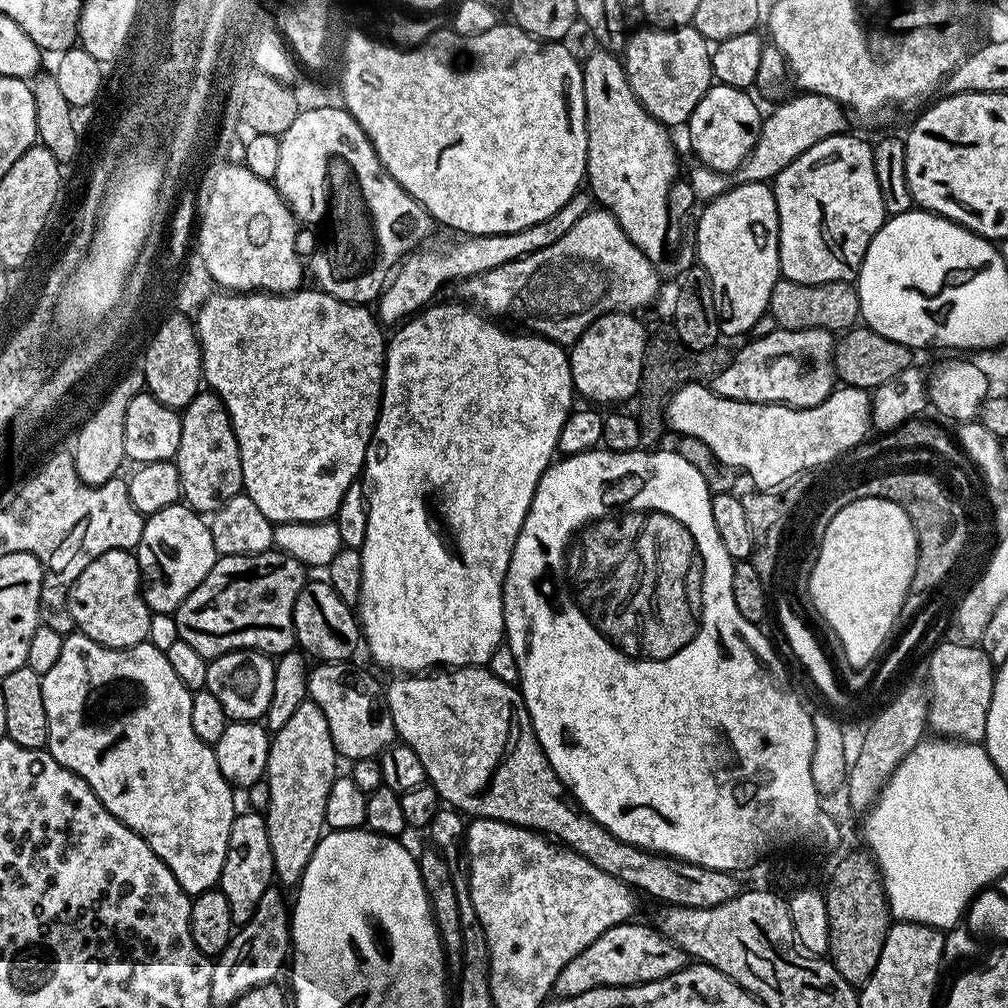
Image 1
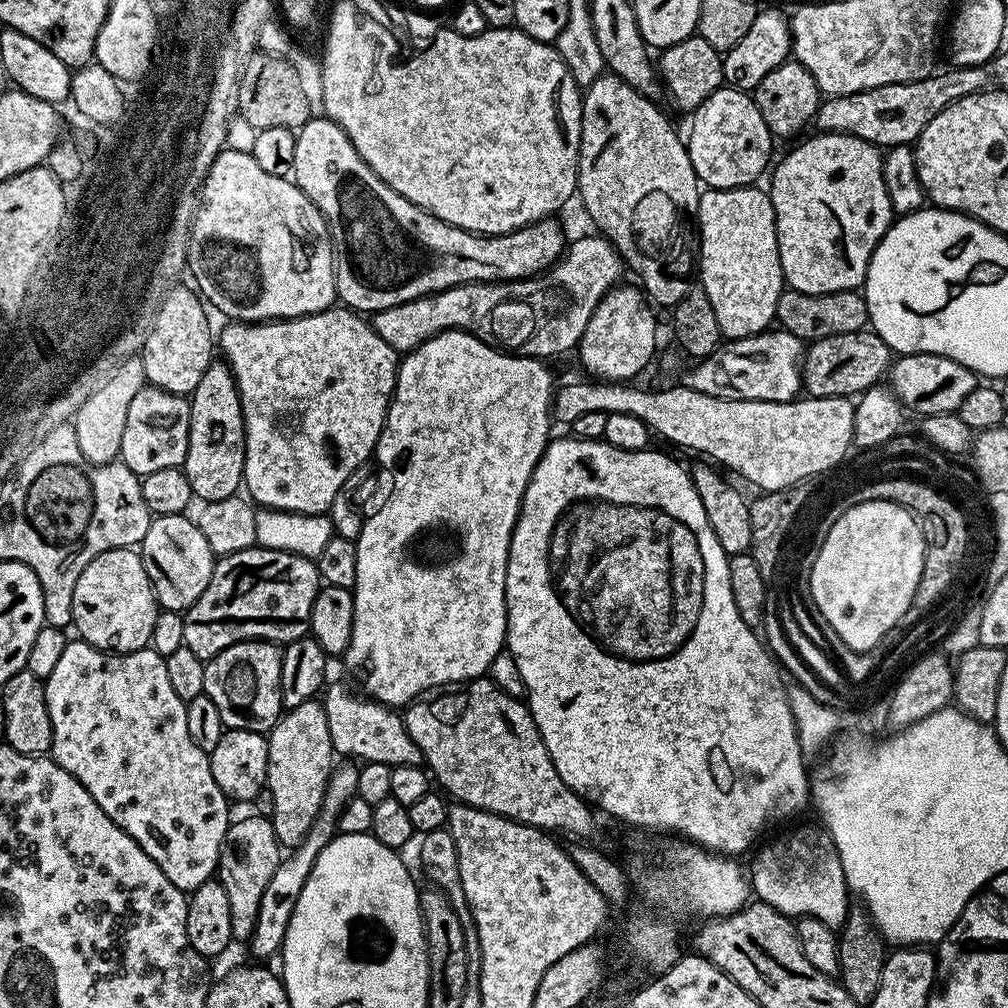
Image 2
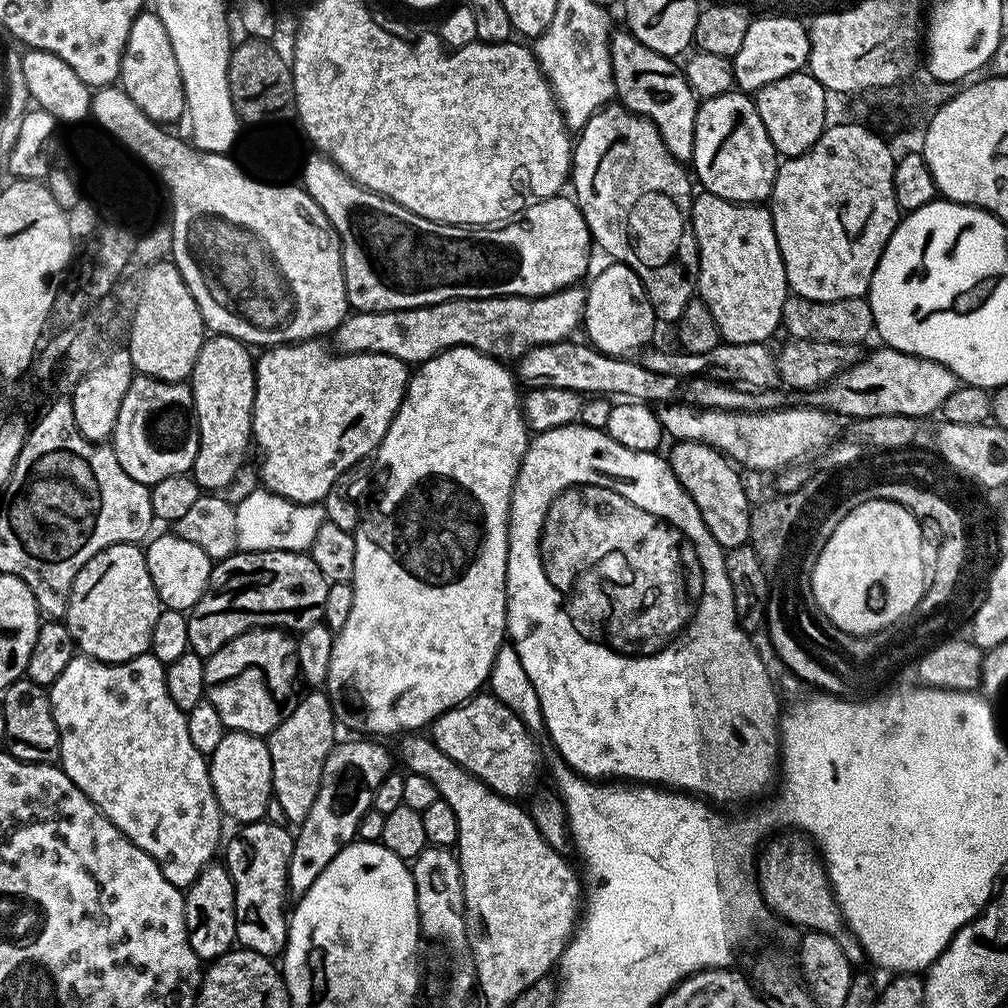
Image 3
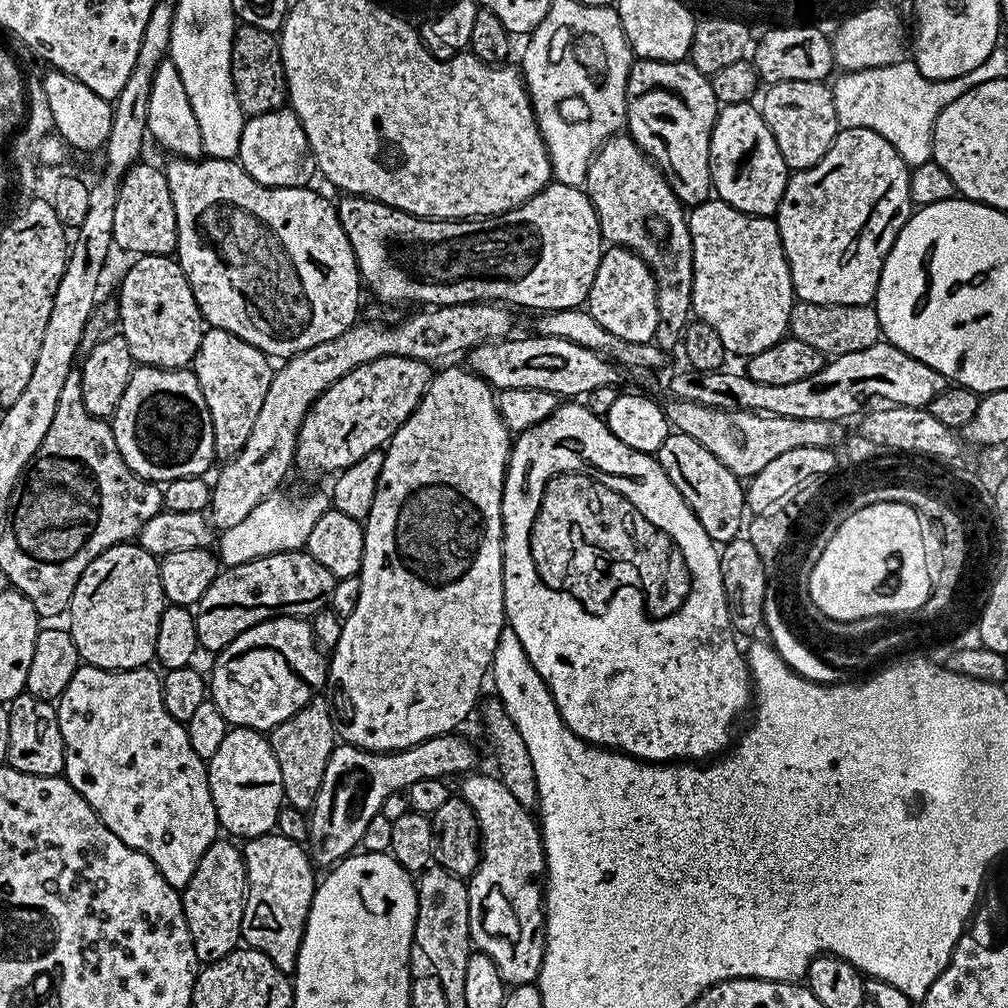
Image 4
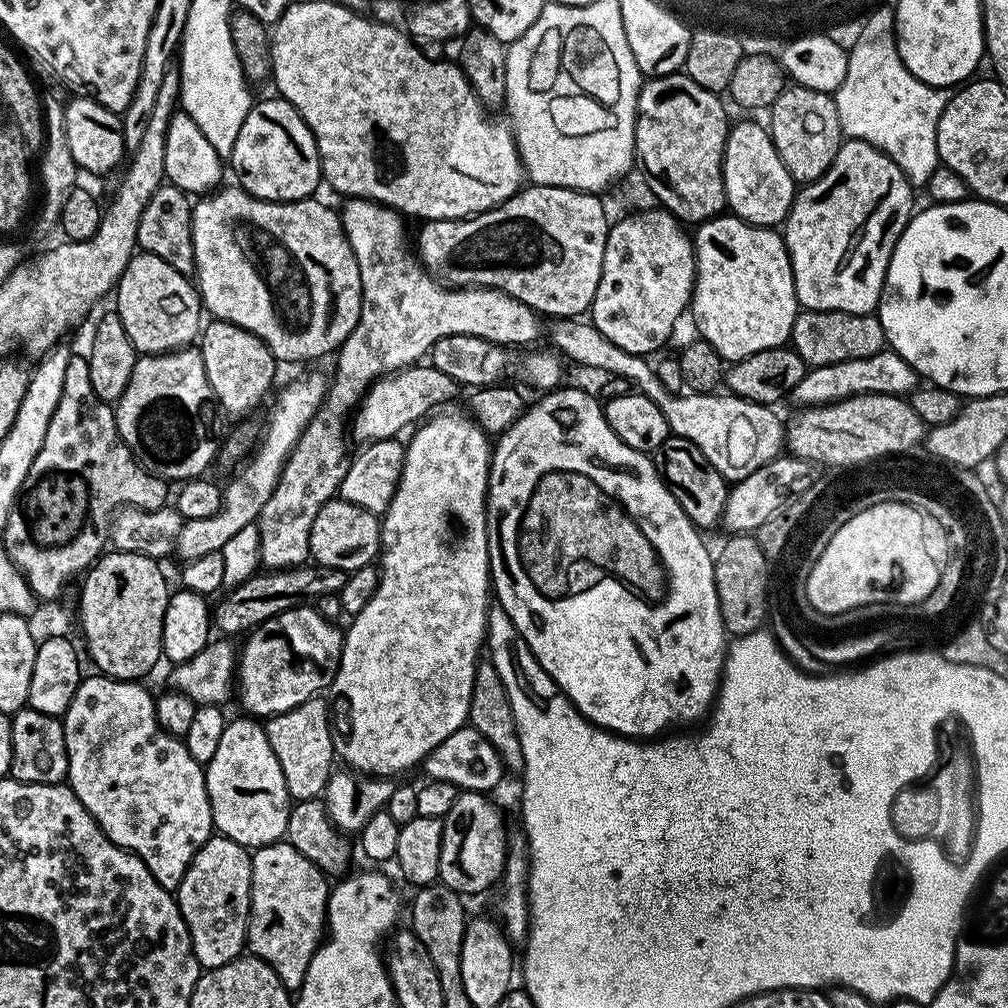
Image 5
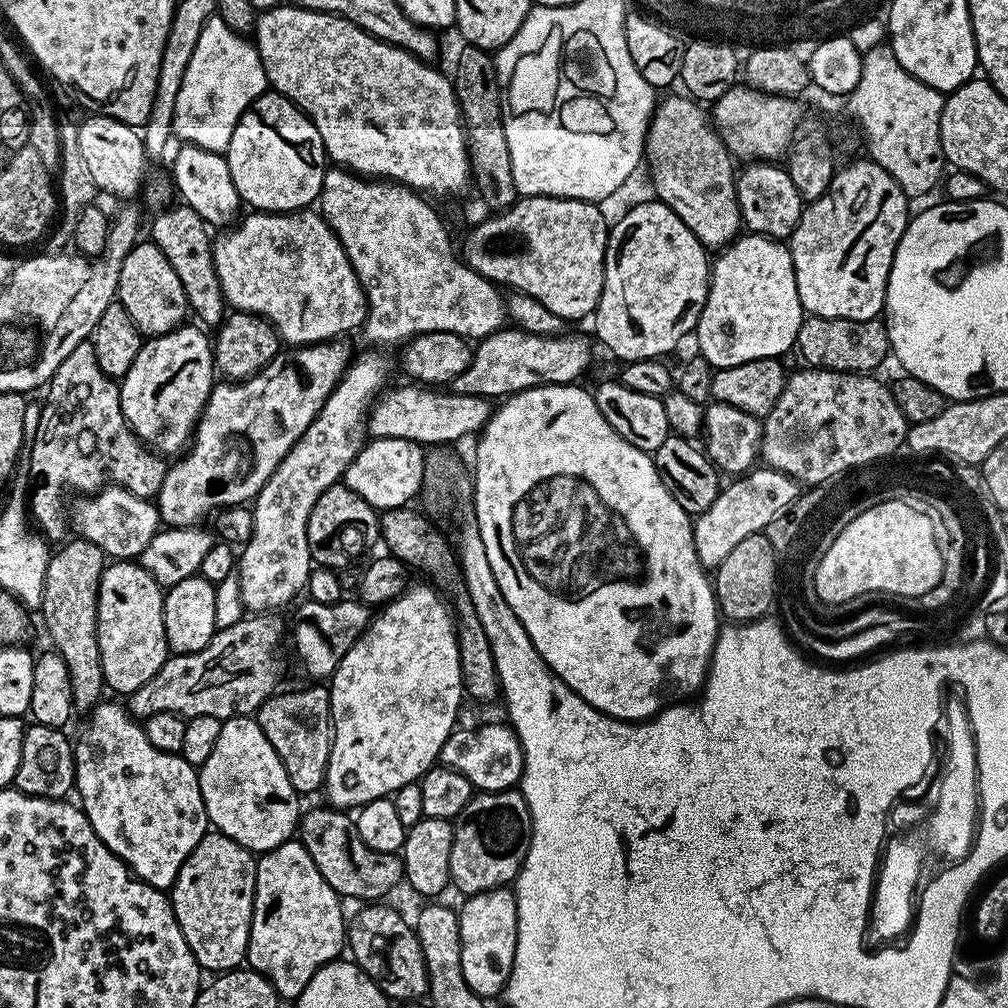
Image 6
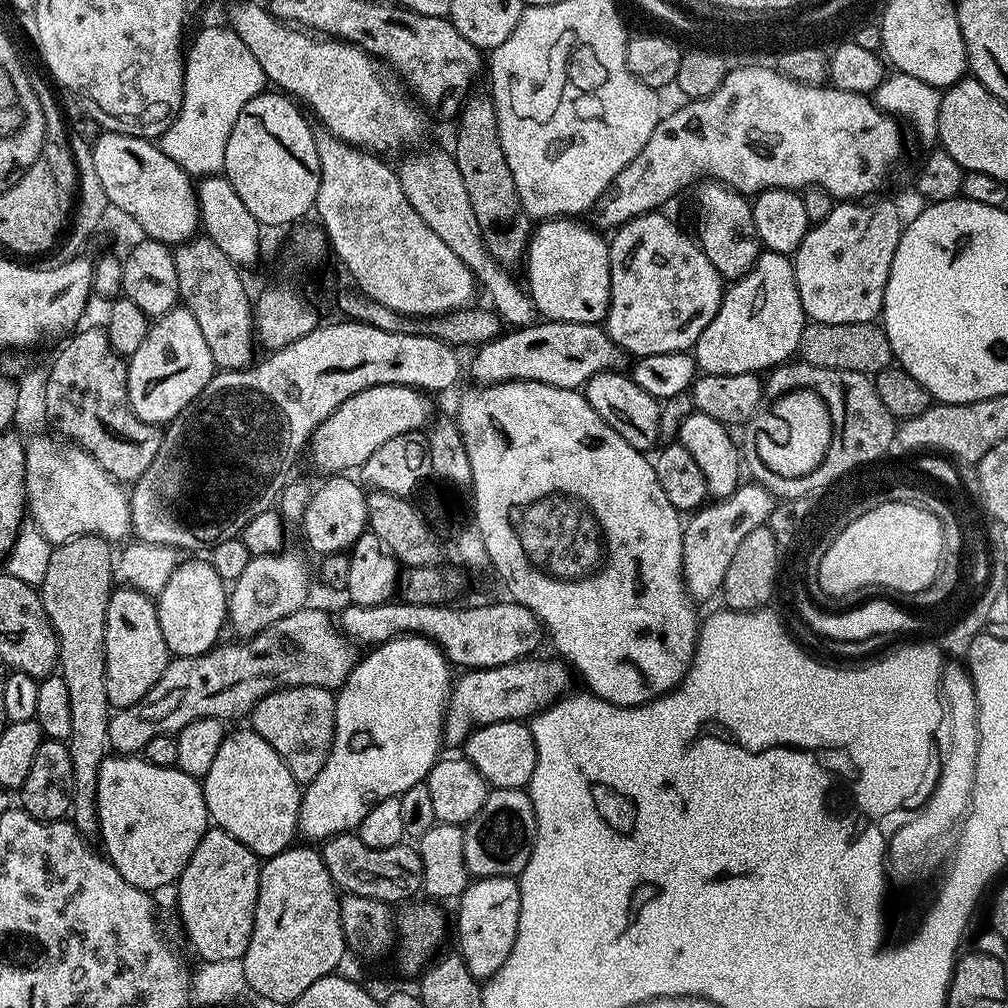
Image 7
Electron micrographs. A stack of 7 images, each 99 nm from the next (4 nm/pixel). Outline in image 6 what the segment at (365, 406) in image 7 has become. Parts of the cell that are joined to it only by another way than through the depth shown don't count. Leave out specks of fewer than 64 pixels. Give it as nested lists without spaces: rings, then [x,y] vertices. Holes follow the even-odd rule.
[[[428,386],[412,387],[416,388],[389,387],[376,397],[366,425],[373,437],[406,438],[421,446],[452,446],[463,436],[475,437],[483,432],[492,417],[494,404],[491,399],[451,390],[433,390]]]

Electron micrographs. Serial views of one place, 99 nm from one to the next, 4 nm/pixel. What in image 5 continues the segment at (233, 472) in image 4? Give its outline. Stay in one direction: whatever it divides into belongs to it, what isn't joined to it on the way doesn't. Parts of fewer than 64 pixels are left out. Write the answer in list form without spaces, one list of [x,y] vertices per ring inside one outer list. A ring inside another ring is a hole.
[[[308,372],[305,376],[290,381],[280,393],[279,391],[275,393],[276,401],[272,404],[272,413],[269,414],[268,425],[264,428],[264,437],[261,440],[259,437],[258,447],[243,461],[239,469],[240,477],[230,481],[228,485],[226,483],[223,485],[220,512],[210,518],[184,521],[174,549],[175,555],[181,556],[181,561],[187,562],[194,558],[202,558],[205,554],[222,552],[226,542],[230,541],[238,530],[259,521],[262,506],[270,502],[270,494],[278,484],[284,464],[298,438],[304,433],[304,427],[312,421],[314,414],[320,408],[320,403],[324,401],[329,383],[327,375]]]

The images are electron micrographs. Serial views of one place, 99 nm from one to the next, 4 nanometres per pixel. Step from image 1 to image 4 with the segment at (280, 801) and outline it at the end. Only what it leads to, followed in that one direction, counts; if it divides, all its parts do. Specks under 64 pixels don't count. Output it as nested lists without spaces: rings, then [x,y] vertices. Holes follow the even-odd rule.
[[[309,699],[286,722],[273,728],[268,736],[274,758],[278,758],[278,770],[282,770],[284,799],[293,808],[311,809],[318,790],[322,786],[322,774],[326,774],[326,762],[336,748],[336,722],[331,703],[327,699]]]

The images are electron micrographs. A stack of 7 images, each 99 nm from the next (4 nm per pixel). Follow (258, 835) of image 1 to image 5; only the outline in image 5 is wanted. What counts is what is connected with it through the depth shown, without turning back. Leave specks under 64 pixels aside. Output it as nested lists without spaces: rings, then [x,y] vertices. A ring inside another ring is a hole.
[[[287,842],[267,844],[252,852],[252,905],[248,915],[247,947],[251,955],[265,960],[278,974],[282,986],[289,990],[298,990],[304,985],[306,970],[310,966],[310,958],[320,949],[326,936],[328,918],[329,877],[321,872],[320,867],[306,854],[298,854],[294,846]]]

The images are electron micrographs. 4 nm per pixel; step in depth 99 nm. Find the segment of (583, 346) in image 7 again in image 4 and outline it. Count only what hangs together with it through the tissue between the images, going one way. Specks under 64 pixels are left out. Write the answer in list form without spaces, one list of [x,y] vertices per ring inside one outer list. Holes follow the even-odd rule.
[[[383,356],[368,364],[359,364],[350,370],[350,374],[338,378],[338,382],[325,390],[308,409],[296,439],[295,467],[304,472],[324,471],[336,474],[358,462],[358,458],[366,458],[366,454],[383,449],[402,426],[402,422],[406,422],[406,418],[410,418],[410,414],[416,411],[433,375],[434,368],[429,361],[405,356]]]

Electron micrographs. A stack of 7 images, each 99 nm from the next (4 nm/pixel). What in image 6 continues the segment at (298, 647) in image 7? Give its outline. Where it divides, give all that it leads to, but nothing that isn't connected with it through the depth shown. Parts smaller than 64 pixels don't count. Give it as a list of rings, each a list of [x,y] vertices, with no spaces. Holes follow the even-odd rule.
[[[280,614],[249,615],[229,629],[217,631],[212,641],[202,650],[169,655],[162,670],[158,670],[158,674],[154,674],[154,678],[150,678],[146,686],[132,693],[131,715],[147,718],[154,714],[172,712],[185,718],[209,716],[222,722],[235,716],[252,716],[260,709],[262,702],[281,687],[280,675],[284,672],[284,664],[280,659],[284,656],[284,640],[286,644],[286,624],[284,628],[284,620]]]

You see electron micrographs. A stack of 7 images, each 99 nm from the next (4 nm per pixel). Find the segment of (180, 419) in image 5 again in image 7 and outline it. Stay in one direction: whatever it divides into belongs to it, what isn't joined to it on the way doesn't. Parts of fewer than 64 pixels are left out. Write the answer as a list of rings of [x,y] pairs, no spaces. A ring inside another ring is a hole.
[[[183,306],[172,308],[149,327],[142,346],[138,346],[138,350],[134,350],[127,365],[128,406],[139,420],[145,420],[146,423],[157,426],[171,424],[173,418],[182,414],[182,410],[186,410],[186,406],[190,406],[196,401],[198,394],[202,394],[202,390],[212,381],[214,375],[210,346],[206,346],[206,338],[202,338],[202,330],[198,327],[194,314],[190,314],[190,310]]]

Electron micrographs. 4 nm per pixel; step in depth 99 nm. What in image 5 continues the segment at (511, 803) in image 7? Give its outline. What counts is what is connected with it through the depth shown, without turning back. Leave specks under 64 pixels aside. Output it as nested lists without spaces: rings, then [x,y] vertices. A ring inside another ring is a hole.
[[[461,791],[454,798],[454,806],[442,818],[444,837],[439,883],[465,897],[484,892],[491,884],[493,887],[504,866],[504,824],[500,821],[500,808],[492,798],[483,792]]]

